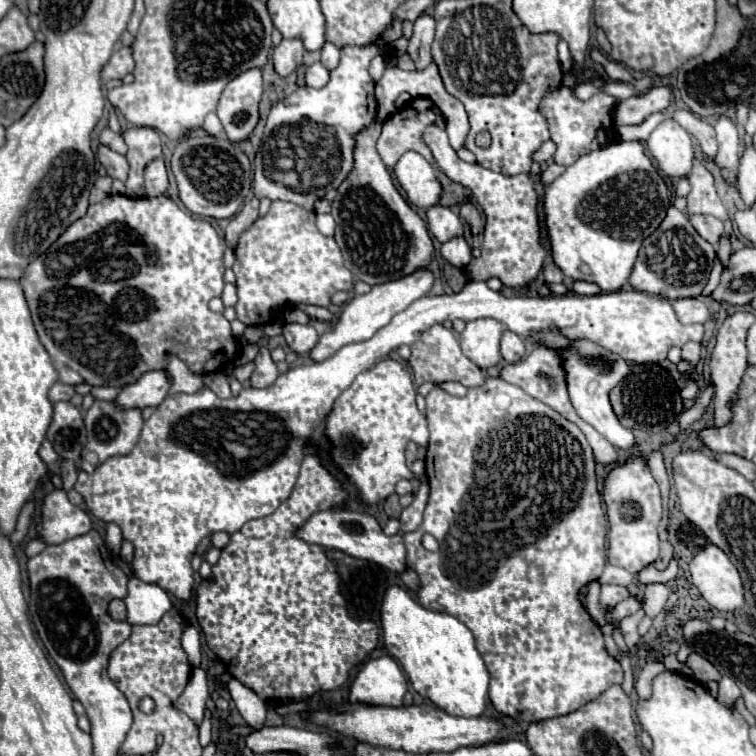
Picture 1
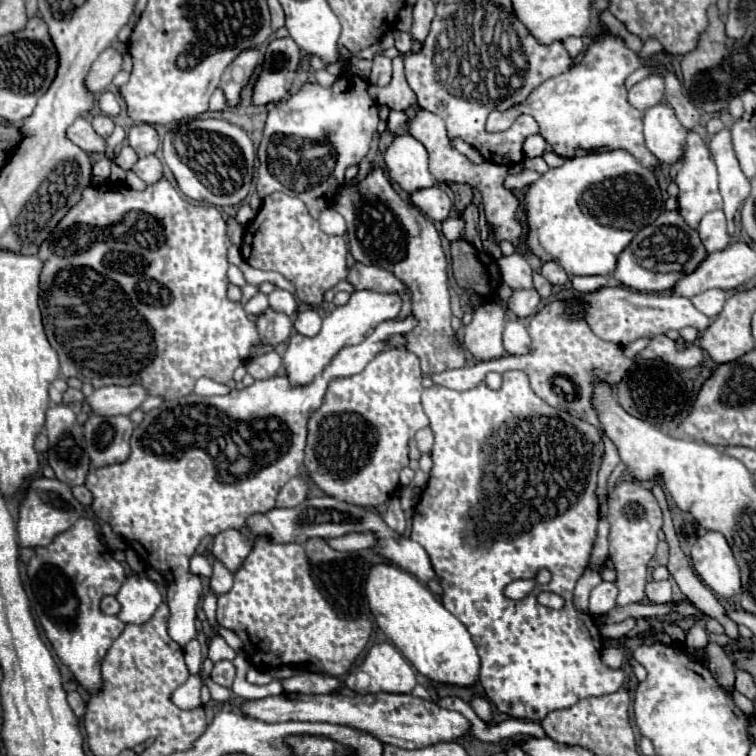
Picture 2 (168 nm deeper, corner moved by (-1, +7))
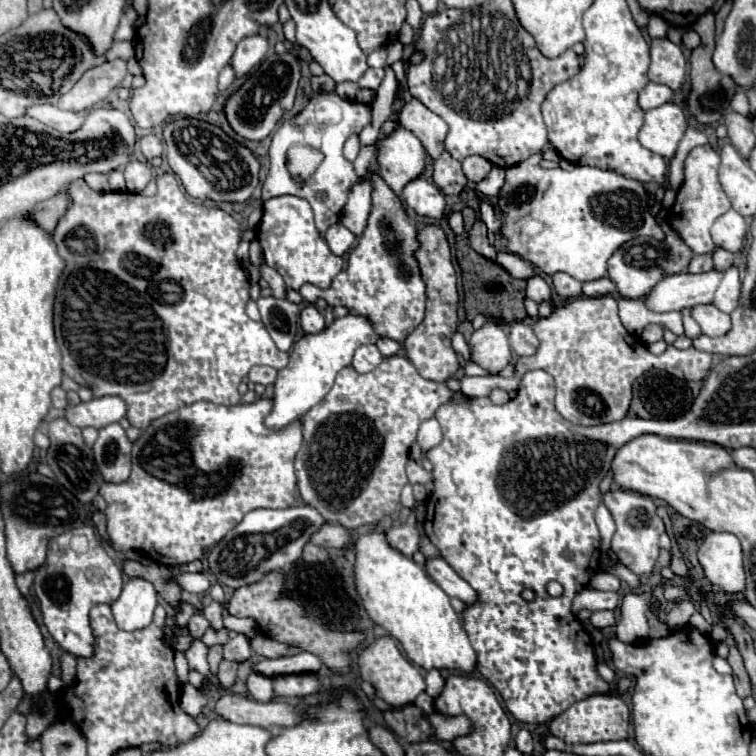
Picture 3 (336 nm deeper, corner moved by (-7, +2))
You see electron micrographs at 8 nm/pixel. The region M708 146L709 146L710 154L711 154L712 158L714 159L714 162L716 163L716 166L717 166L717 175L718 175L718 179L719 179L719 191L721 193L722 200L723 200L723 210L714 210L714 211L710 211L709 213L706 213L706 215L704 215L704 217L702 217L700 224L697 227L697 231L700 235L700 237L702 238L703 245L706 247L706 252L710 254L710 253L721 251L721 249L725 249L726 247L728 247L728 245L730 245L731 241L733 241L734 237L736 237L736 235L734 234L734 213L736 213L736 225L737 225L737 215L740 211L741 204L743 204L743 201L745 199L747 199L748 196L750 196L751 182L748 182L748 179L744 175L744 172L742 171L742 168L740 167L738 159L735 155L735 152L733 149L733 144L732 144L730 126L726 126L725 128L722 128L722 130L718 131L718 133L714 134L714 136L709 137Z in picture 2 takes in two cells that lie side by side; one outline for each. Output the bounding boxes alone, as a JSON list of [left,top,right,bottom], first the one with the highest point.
[[708,126,751,237],[697,210,734,254]]

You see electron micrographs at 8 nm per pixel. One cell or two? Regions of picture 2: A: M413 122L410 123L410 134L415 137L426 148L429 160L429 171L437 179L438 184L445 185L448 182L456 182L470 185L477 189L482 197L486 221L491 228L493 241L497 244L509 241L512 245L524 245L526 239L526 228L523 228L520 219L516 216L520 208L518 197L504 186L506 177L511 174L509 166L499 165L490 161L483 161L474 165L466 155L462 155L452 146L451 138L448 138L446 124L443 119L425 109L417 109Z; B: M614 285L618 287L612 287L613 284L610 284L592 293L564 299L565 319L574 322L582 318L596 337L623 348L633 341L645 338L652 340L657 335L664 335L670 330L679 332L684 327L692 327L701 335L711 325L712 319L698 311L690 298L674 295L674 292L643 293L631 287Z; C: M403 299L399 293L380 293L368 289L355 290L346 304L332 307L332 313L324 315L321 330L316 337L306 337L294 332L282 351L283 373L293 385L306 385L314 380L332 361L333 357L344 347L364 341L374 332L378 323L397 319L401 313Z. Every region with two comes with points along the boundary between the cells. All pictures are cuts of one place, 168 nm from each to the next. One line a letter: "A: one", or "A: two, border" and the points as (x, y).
A: one
B: one
C: one

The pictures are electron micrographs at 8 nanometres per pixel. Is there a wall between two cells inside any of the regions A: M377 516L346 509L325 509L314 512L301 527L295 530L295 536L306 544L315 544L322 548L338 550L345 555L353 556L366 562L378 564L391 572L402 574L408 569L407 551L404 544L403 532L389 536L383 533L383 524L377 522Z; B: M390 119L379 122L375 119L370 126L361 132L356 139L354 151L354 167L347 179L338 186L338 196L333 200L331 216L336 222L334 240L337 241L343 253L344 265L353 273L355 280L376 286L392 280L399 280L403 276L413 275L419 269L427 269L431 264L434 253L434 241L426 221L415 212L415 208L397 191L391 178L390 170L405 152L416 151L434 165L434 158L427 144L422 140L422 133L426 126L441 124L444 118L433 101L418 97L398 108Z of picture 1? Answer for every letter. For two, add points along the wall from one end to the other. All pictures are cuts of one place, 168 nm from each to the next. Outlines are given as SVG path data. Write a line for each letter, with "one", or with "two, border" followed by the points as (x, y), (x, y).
A: one
B: two, border (382, 123), (380, 134), (375, 143), (376, 151), (382, 163), (389, 170)

